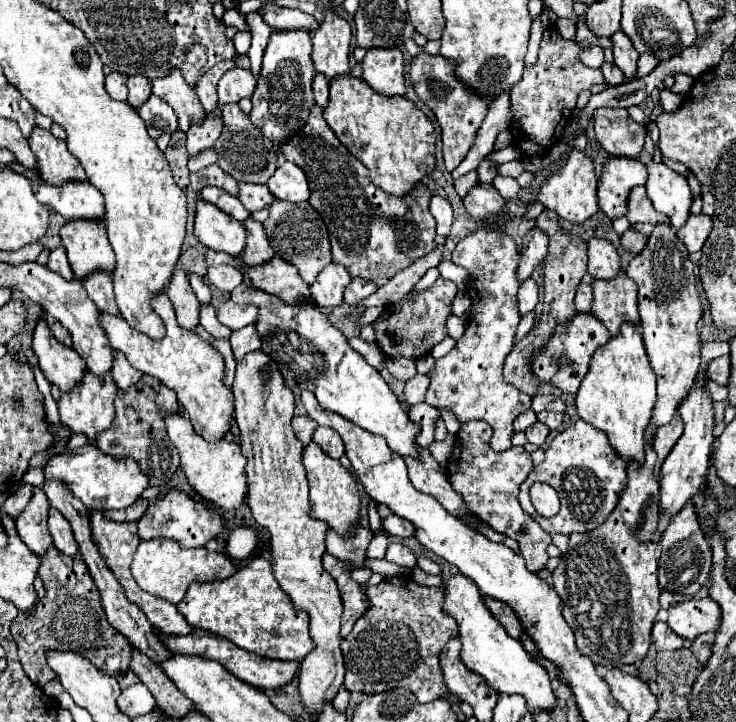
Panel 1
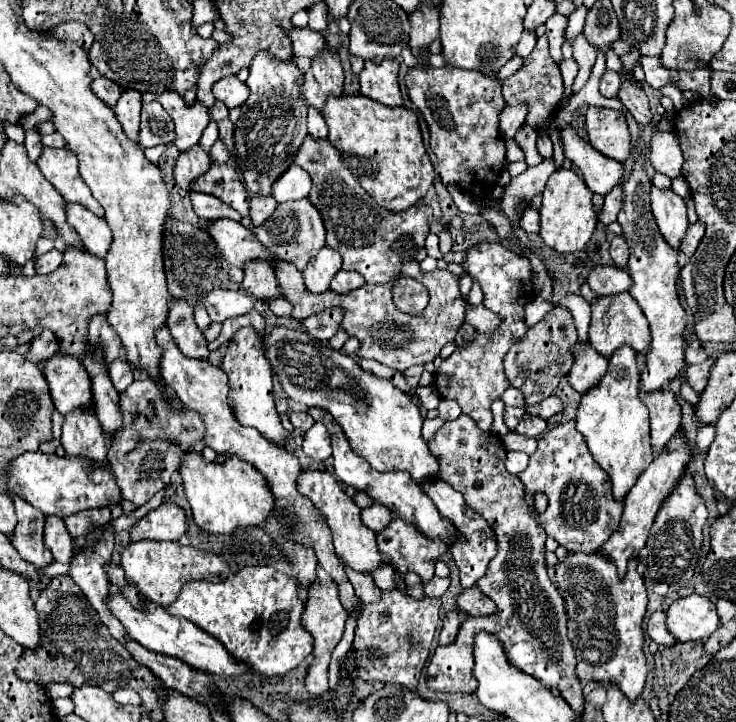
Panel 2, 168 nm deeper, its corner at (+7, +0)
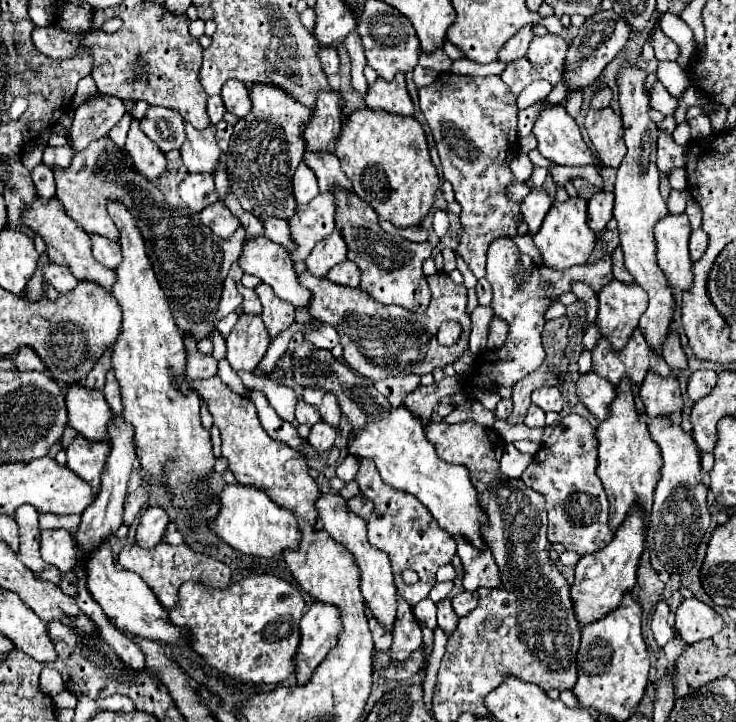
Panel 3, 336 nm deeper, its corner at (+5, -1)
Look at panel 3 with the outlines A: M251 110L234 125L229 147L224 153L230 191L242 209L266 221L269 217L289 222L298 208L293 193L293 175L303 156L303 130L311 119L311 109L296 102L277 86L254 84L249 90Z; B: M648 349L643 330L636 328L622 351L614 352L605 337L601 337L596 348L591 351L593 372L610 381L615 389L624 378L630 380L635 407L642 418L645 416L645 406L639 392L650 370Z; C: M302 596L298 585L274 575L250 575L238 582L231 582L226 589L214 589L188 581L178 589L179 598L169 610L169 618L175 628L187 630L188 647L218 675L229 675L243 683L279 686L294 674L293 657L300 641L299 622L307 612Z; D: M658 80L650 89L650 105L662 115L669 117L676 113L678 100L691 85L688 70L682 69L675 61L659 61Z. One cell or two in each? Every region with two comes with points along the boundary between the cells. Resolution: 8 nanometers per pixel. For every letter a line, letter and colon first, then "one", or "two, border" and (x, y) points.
A: one
B: one
C: one
D: two, border (658, 79), (667, 90), (676, 99)

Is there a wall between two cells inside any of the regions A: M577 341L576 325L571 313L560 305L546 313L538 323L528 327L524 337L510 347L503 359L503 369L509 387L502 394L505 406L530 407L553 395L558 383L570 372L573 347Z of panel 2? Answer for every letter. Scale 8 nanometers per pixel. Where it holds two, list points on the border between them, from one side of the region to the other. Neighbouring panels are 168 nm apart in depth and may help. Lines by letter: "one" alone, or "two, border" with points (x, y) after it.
A: two, border (509, 385), (517, 387), (521, 391), (527, 406)

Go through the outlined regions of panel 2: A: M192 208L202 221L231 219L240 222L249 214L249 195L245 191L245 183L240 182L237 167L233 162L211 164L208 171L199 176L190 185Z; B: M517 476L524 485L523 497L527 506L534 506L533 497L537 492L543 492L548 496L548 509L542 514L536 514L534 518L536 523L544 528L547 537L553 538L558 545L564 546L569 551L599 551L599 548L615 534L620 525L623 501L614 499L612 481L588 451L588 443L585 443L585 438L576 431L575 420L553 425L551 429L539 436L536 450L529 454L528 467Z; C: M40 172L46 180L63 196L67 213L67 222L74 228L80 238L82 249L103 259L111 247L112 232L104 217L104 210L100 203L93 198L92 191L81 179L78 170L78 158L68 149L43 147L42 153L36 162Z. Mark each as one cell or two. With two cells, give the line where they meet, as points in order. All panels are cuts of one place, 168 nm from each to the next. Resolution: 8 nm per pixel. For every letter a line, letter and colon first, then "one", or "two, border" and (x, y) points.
A: two, border (190, 192), (202, 191), (215, 195), (242, 216)
B: one
C: two, border (65, 202), (81, 203), (102, 217)

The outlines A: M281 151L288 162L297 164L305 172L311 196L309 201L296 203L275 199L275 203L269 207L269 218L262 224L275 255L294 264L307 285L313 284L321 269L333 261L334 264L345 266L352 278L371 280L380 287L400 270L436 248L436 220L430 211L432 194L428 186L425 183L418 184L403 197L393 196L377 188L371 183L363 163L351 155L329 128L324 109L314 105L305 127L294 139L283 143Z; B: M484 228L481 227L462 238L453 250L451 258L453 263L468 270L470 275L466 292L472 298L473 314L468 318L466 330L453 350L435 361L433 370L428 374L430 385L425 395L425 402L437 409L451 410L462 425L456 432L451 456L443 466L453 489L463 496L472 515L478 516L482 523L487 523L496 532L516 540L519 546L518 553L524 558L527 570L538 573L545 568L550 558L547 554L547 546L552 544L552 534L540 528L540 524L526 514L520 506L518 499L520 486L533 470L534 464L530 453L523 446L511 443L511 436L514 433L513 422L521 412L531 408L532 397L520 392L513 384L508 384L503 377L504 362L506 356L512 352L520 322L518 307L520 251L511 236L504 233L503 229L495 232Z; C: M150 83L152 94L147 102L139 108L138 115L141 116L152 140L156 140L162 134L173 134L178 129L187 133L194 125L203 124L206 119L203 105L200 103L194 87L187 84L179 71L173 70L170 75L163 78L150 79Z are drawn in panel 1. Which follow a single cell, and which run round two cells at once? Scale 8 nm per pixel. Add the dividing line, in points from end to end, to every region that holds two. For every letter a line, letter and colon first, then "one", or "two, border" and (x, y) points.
A: two, border (309, 201), (326, 225), (332, 260)
B: two, border (461, 424), (469, 419), (482, 419), (492, 430), (489, 444), (494, 451), (512, 445)
C: two, border (152, 94), (157, 95), (172, 109), (179, 128)

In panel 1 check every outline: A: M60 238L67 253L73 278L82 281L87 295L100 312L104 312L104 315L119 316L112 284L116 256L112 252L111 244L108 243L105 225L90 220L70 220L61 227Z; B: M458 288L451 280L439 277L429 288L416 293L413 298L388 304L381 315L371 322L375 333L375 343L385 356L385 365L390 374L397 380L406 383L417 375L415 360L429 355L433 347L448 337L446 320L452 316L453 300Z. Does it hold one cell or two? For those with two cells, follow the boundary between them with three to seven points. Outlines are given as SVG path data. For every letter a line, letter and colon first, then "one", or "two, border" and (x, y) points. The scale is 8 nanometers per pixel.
A: two, border (111, 273), (96, 271), (82, 281)
B: two, border (385, 357), (411, 358), (414, 360)

